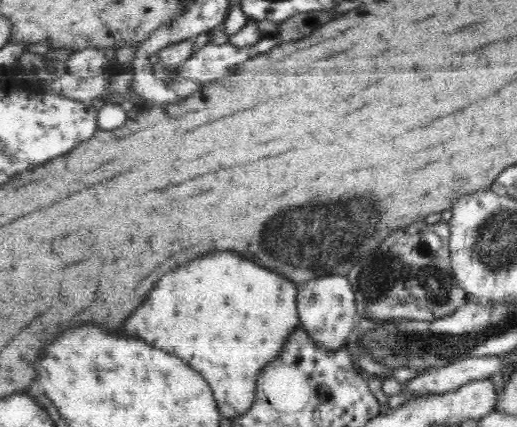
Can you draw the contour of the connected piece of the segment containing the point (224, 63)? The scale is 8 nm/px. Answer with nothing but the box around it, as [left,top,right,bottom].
[149,34,281,83]

